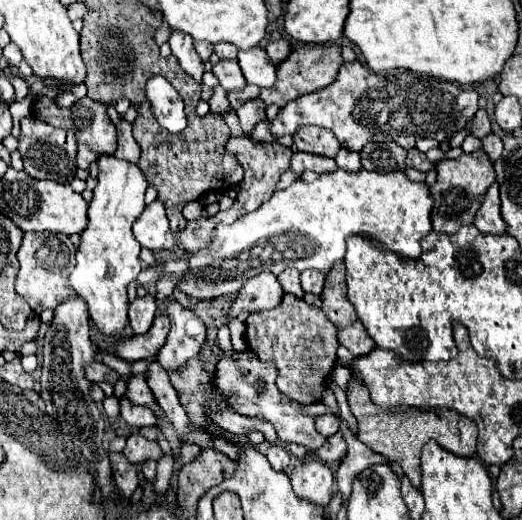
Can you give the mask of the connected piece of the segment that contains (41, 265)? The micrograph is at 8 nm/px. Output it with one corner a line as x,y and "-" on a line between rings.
24,233
22,247
18,251
18,261
20,261
20,271
16,279
16,291
28,301
32,311
38,315
44,309
54,309
64,295
76,295
68,287
68,275
74,267
74,245
70,243
68,237
50,237
46,245
40,245
40,233

